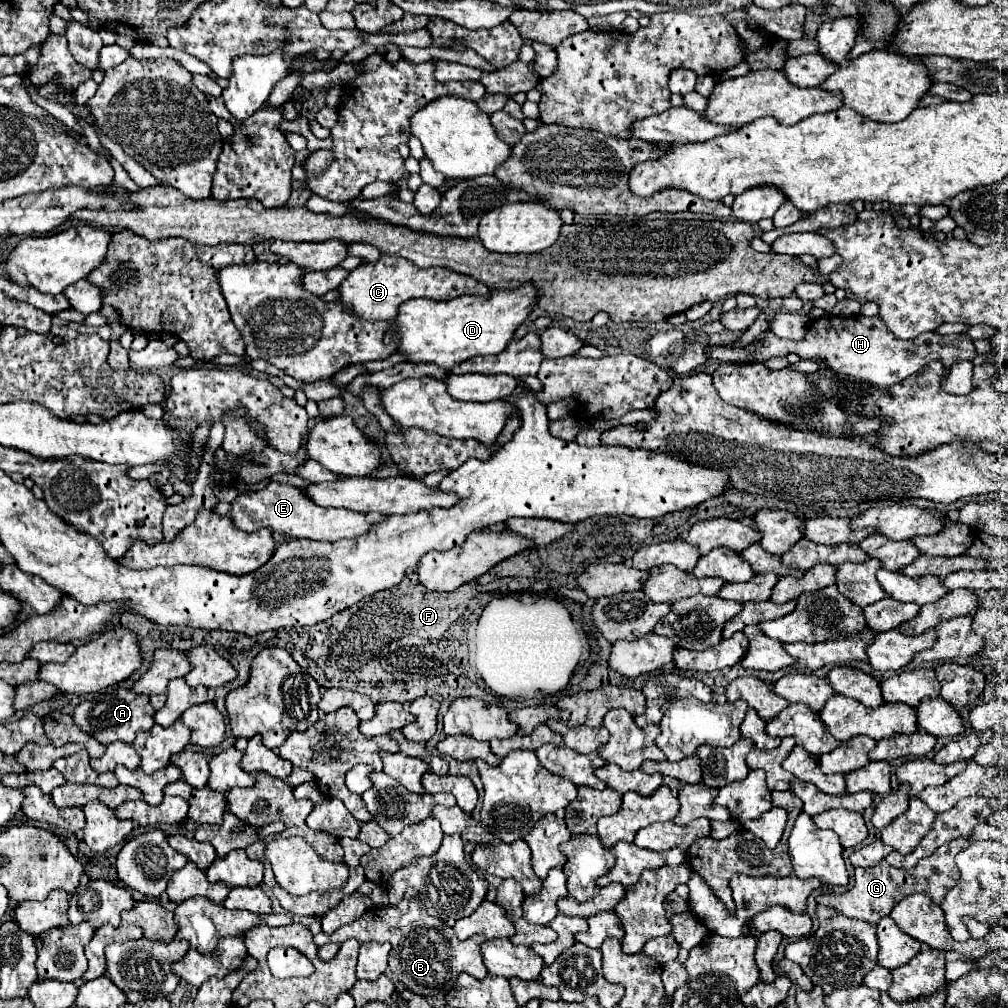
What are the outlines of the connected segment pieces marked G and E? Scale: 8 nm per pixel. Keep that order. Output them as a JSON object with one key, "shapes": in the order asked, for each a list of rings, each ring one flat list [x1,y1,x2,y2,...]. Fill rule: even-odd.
{"shapes":[[[957,838,951,842,945,842,943,846,939,846,931,856,921,858,921,862,917,866,913,866,911,870,905,868,895,868,891,864,887,864,885,860,881,860,879,864,871,866,871,868,857,868,855,872,855,886,851,890,847,890,845,894,821,894,815,898,817,904,823,906,831,906,837,912,849,916,849,918,857,918,869,924,877,924,883,916,889,914,889,910,893,908,893,904,901,902,901,898,913,894,913,892,925,892,937,906,943,904,947,890,951,890,957,884,959,878,959,870,955,864,955,854,963,848,967,848,971,844,969,838]],[[269,482,261,490,243,492,231,502,229,516,233,524,243,532,255,532,259,528,269,528,271,532,281,532,291,538,309,538,309,540,339,540,339,538,357,538,369,530,369,520,365,514,347,510,347,508,323,508,305,498,305,494,289,484]]]}

